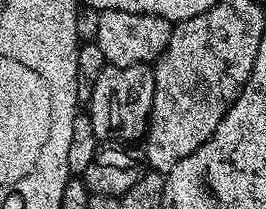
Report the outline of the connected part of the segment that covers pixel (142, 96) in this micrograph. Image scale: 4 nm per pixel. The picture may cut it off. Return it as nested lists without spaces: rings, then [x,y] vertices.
[[[106,64],[95,78],[95,90],[87,105],[91,126],[101,142],[137,142],[149,129],[151,106],[155,102],[155,74],[148,64],[115,66]]]

